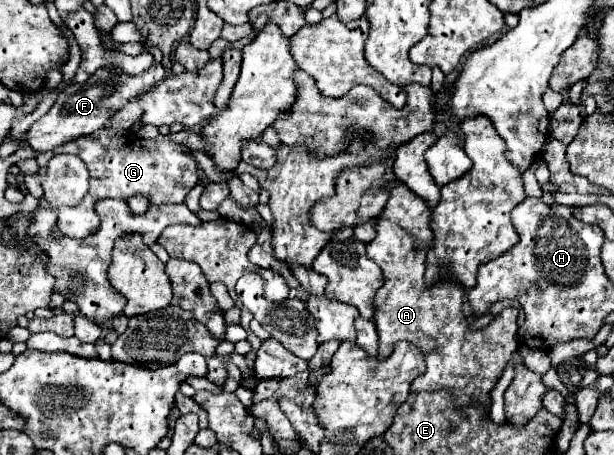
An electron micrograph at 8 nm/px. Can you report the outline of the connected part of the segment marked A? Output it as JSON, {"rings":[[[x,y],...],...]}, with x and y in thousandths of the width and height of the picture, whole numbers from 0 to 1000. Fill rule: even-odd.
{"rings":[[[645,398],[635,402],[635,437],[625,455],[625,464],[612,481],[612,525],[599,534],[596,552],[606,574],[616,578],[616,587],[625,600],[625,626],[616,635],[612,657],[609,657],[609,710],[612,727],[619,736],[619,771],[616,785],[629,789],[648,749],[664,749],[674,754],[678,763],[687,767],[691,793],[694,793],[694,815],[684,822],[671,842],[671,864],[681,859],[717,859],[730,855],[743,873],[743,899],[756,899],[769,890],[772,881],[798,895],[798,859],[818,829],[834,776],[844,767],[844,745],[840,745],[840,692],[844,684],[837,675],[821,679],[814,692],[805,697],[805,705],[782,727],[765,727],[762,710],[756,710],[756,688],[752,688],[752,666],[759,640],[749,626],[739,626],[736,618],[723,618],[704,631],[691,626],[691,596],[694,596],[694,552],[691,541],[697,541],[705,527],[705,512],[700,499],[700,479],[694,479],[694,446],[681,437],[661,407],[651,407]]]}

